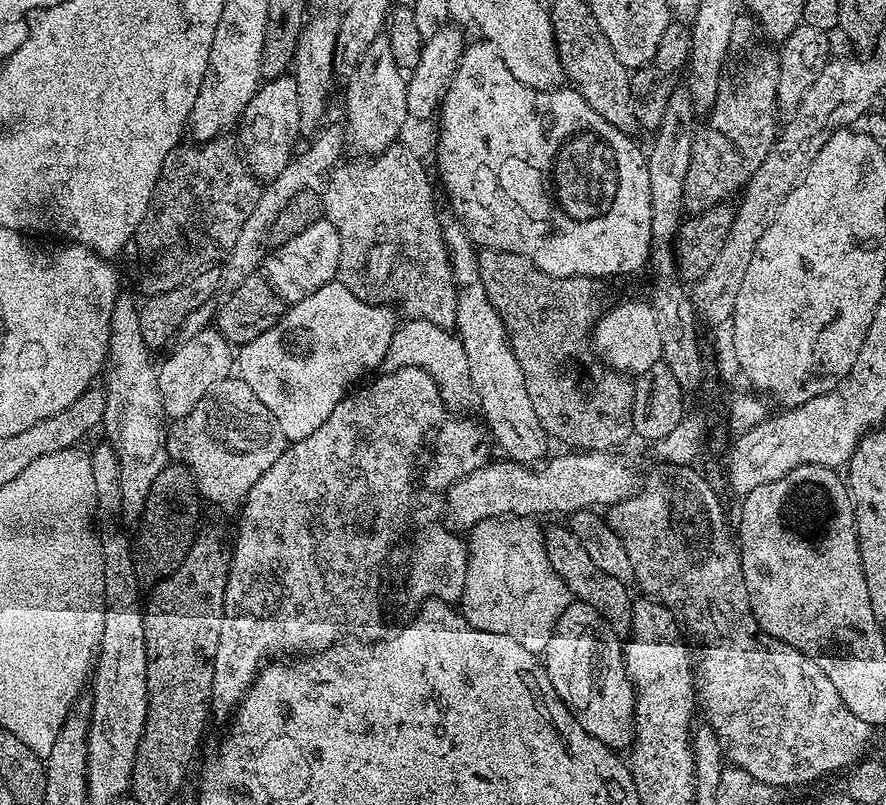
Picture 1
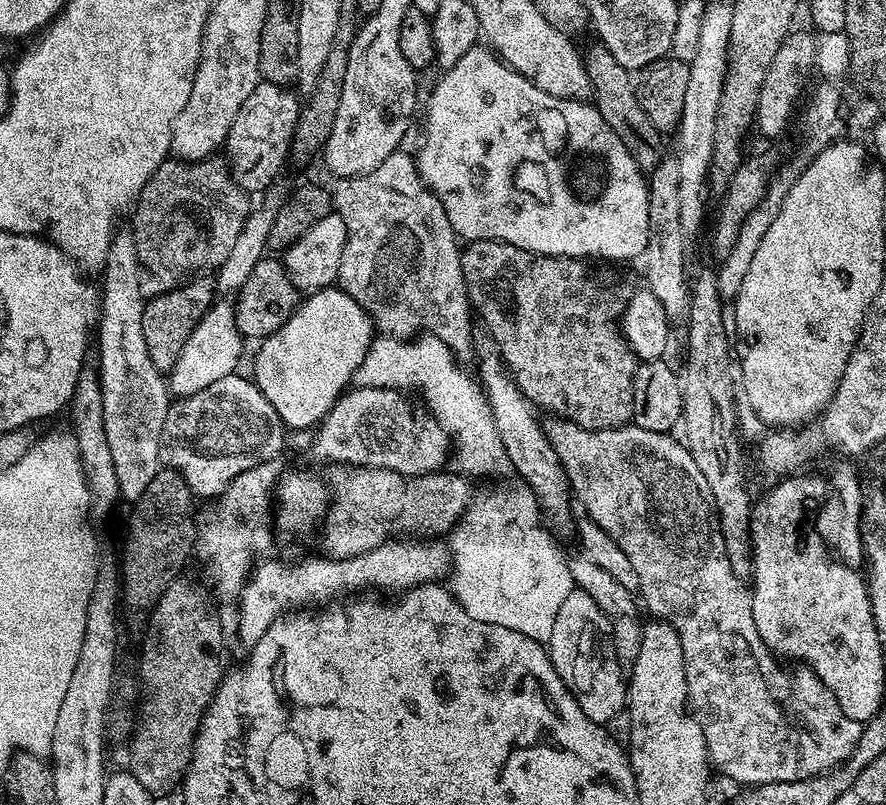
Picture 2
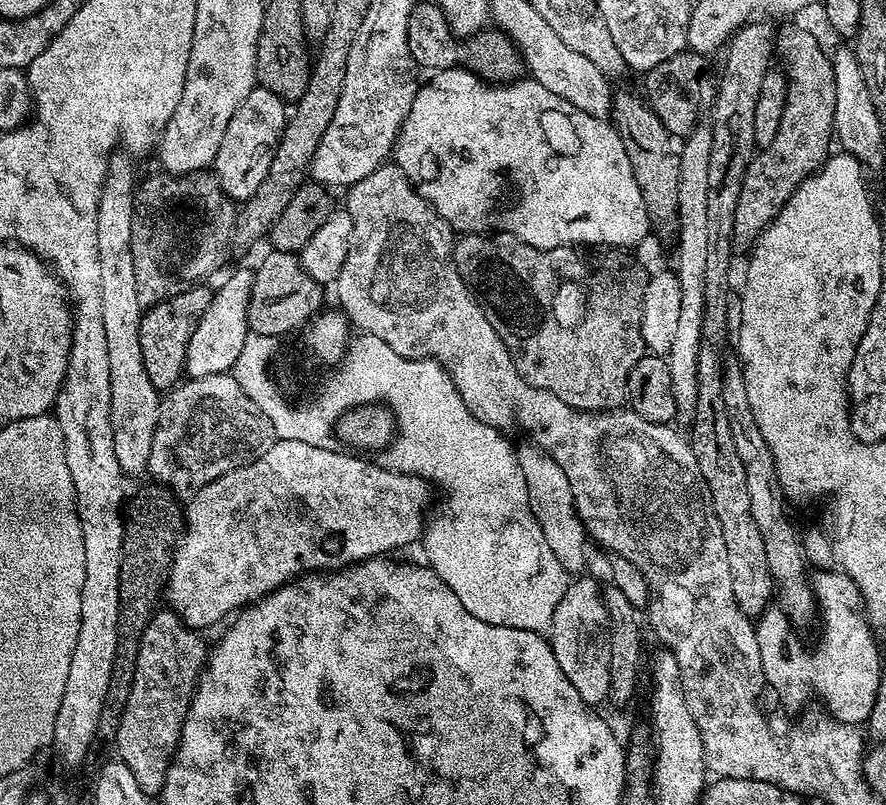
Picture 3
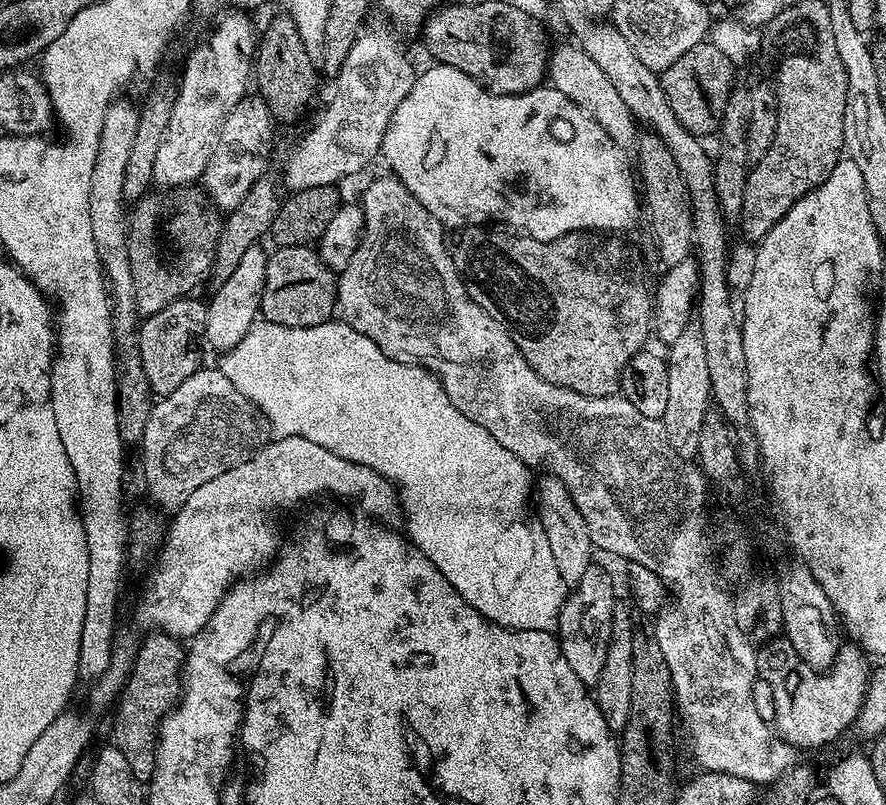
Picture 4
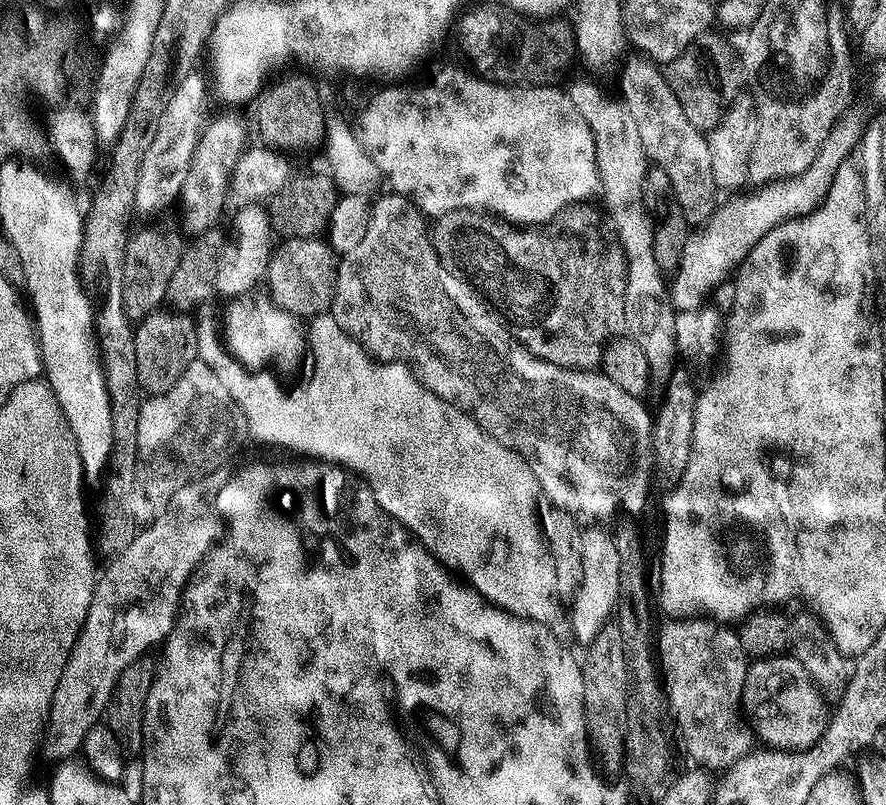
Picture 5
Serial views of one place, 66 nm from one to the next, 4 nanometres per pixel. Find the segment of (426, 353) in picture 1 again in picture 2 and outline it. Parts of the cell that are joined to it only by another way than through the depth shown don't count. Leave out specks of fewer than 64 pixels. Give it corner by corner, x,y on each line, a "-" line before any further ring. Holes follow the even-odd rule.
421,334
412,339
396,340
392,336
377,335
373,339
370,350
358,366
354,377
355,383
362,388
417,388
424,395
423,403
426,405
432,417
448,433
451,443
454,445
454,464
461,473
469,477
492,476
495,472
500,472
506,468
506,457
502,438
498,438
498,426
494,426
494,414
488,405
488,398
484,394
483,387
478,386
475,379
472,380
460,369
461,361
456,353
452,352
437,336
431,334

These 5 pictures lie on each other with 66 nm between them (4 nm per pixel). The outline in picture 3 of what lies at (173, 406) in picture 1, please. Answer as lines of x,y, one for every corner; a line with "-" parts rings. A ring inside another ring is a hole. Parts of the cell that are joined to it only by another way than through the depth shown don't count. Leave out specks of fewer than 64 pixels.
251,267
240,268
220,289
217,287
213,291
210,306
206,306
206,314
202,314
186,350
184,370
189,377
213,376
219,372
228,374
238,362
238,354
242,354
242,346
250,335
248,307
253,275

